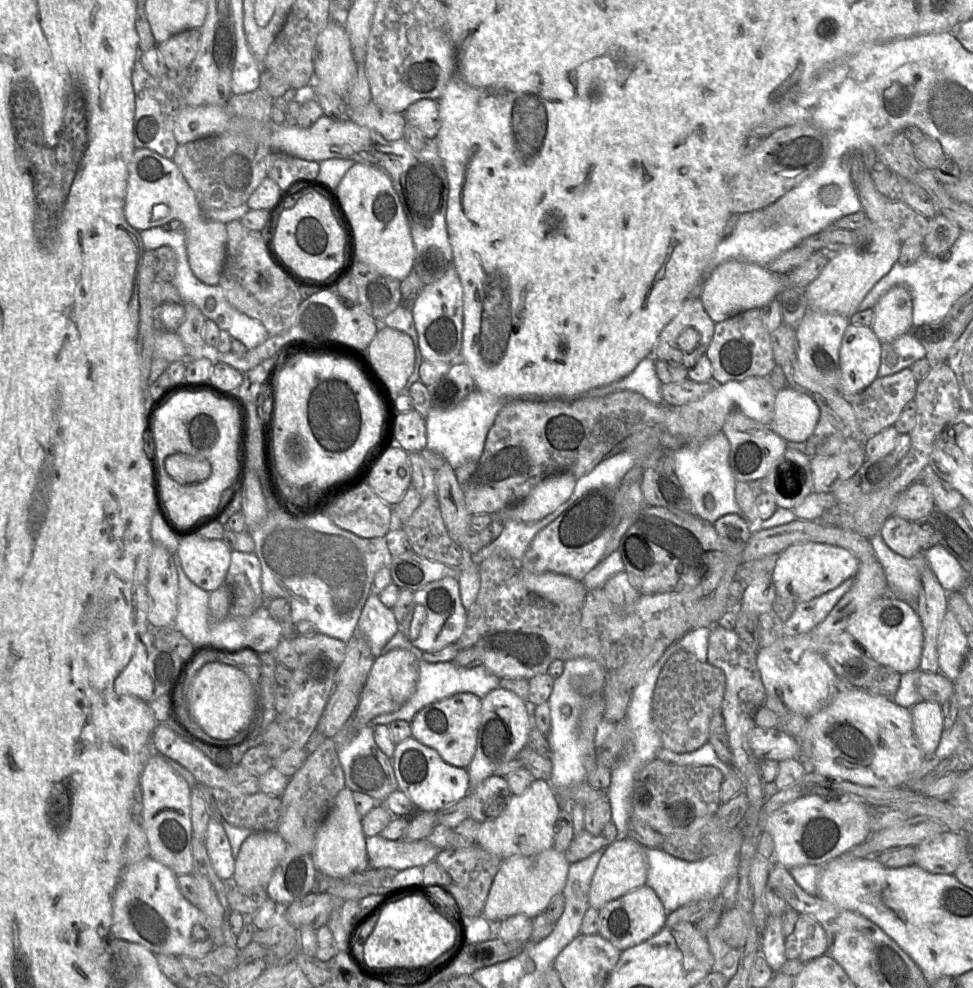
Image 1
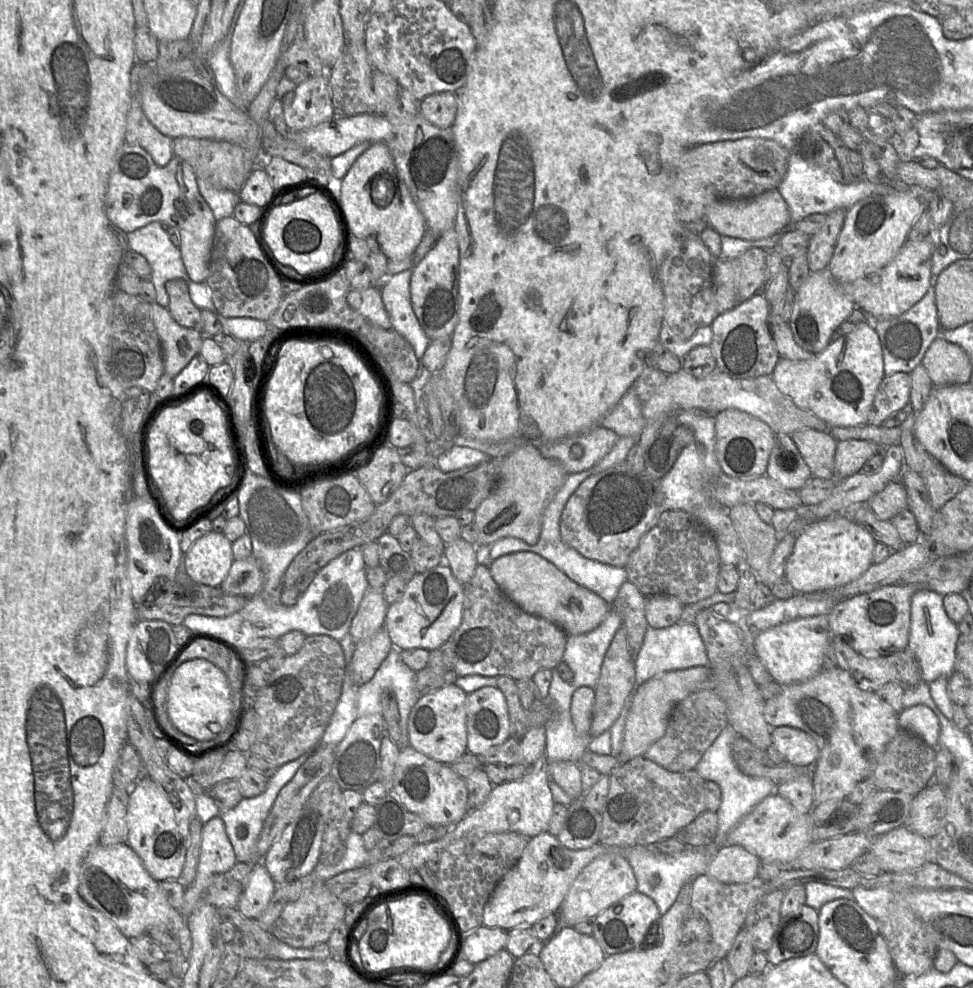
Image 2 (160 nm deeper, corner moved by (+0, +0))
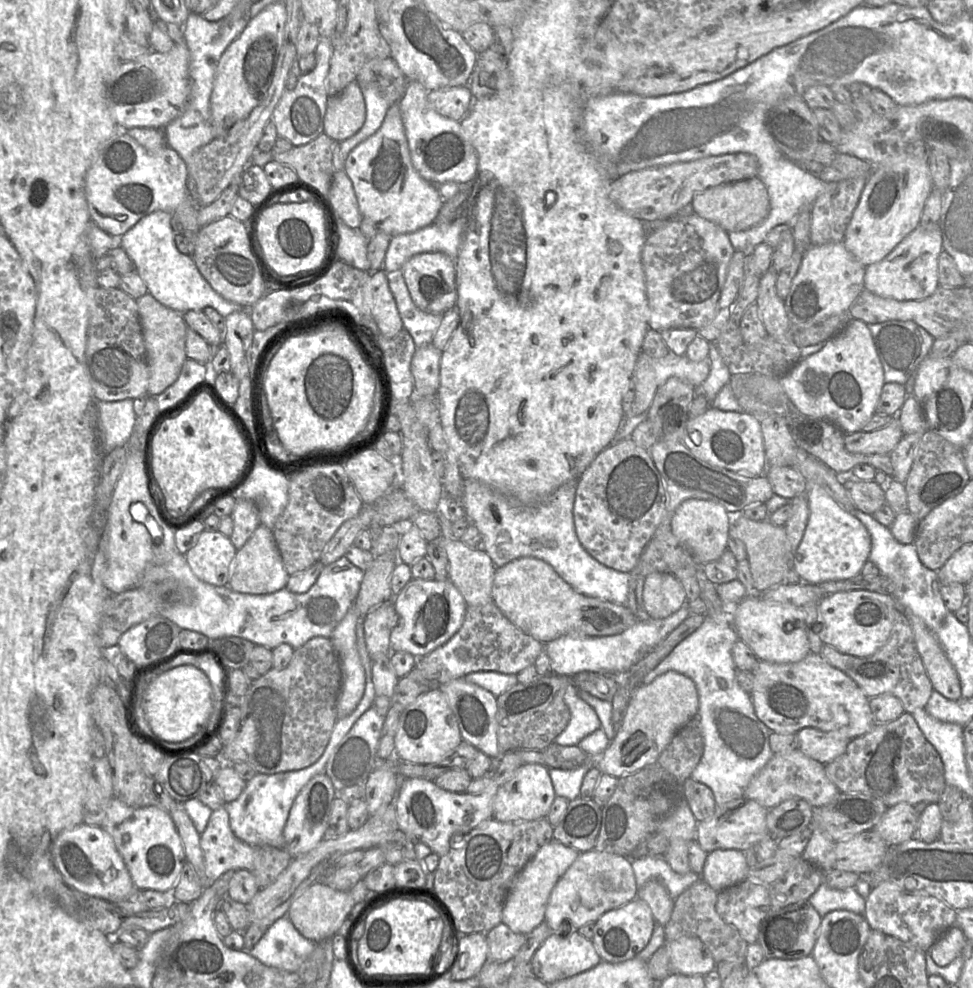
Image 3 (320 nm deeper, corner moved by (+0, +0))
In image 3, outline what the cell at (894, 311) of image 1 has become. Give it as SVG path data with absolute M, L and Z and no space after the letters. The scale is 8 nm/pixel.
M919 224L884 259L866 267L864 289L895 300L921 300L932 295L940 286L938 260L943 251L939 224Z

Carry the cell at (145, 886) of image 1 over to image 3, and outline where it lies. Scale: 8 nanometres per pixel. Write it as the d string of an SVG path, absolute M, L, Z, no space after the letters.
M83 822L63 830L53 841L51 857L66 883L89 896L116 903L137 889L112 837L101 827Z

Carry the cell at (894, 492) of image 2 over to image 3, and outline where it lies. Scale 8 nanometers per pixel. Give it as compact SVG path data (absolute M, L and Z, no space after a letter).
M847 481L844 487L849 492L854 507L867 514L873 514L886 503L885 486L872 481Z

